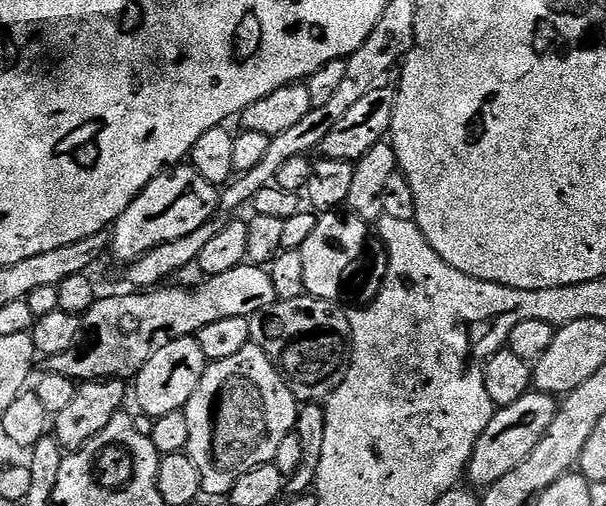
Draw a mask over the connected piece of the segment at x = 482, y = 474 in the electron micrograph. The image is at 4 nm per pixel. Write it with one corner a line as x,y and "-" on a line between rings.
530,391
522,399
518,399
518,403
497,408
468,460
467,480
472,480
473,486
487,487
502,479
506,471
514,471
514,467
518,467
518,463
522,463
522,459
526,459
526,455
530,455
534,447
538,447
538,439
546,435
546,427
554,423
557,404
557,398
551,393

